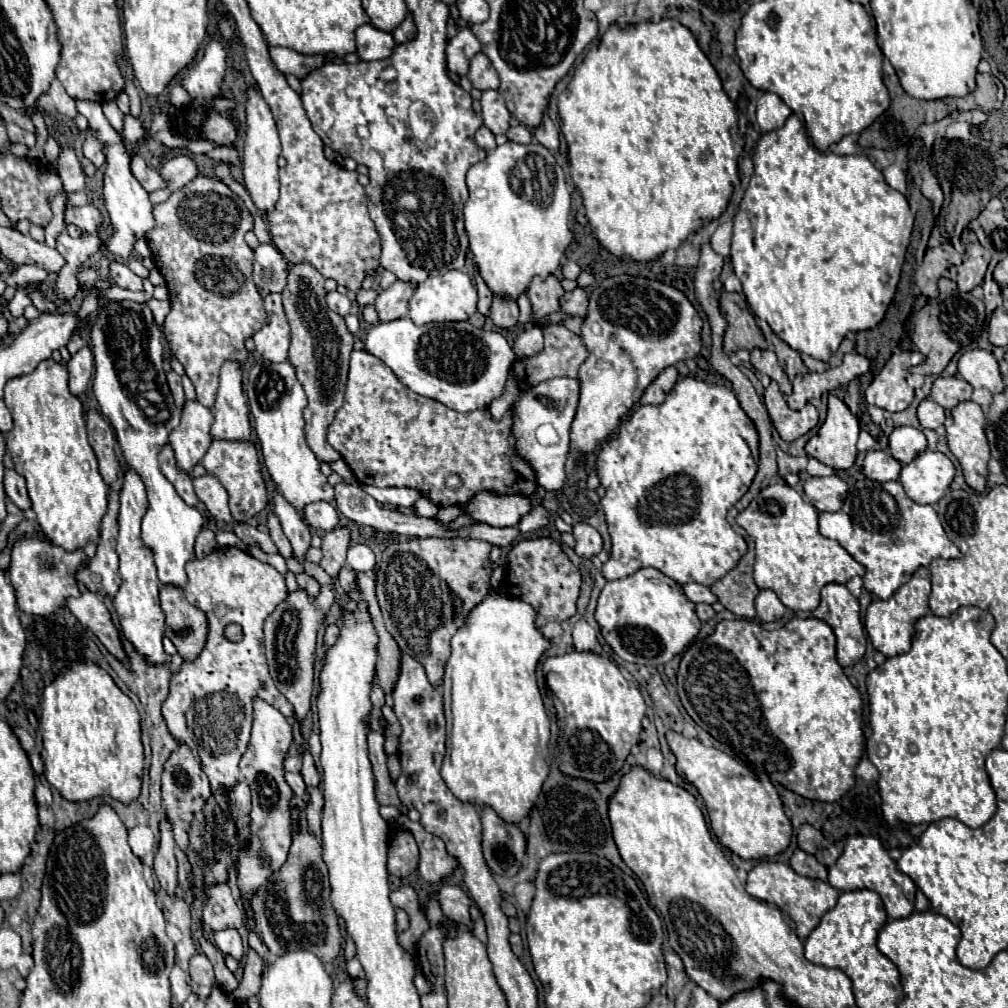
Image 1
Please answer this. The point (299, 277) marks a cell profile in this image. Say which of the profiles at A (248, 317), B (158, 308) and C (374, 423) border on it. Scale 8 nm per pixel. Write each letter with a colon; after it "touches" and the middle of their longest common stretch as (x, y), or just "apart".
A: apart
B: apart
C: touches (339, 409)

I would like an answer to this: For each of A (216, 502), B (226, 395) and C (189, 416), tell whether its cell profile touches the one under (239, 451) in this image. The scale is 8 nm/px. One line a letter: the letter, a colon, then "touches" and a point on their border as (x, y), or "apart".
A: touches (227, 494)
B: touches (231, 440)
C: touches (207, 450)

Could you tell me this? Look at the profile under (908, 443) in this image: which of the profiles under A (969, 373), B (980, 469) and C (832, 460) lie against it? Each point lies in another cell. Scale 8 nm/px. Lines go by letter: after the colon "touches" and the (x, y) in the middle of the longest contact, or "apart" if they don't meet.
A: apart
B: apart
C: apart

